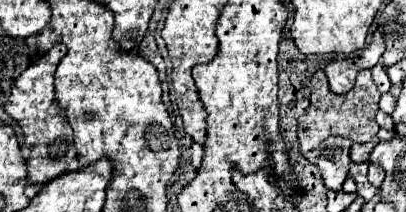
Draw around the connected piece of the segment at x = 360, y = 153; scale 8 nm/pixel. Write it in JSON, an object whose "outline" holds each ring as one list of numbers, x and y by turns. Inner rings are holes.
{"outline":[[373,137,367,143,353,143,353,147,351,147,351,161,353,163,369,163,369,153,373,151,375,143,379,143,379,137]]}

